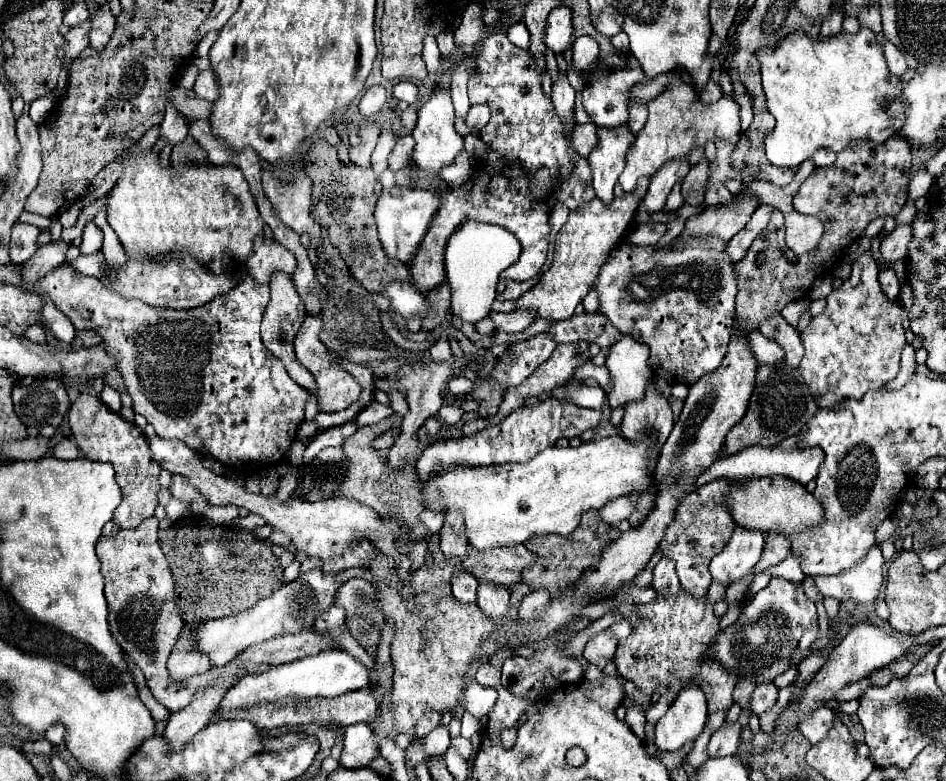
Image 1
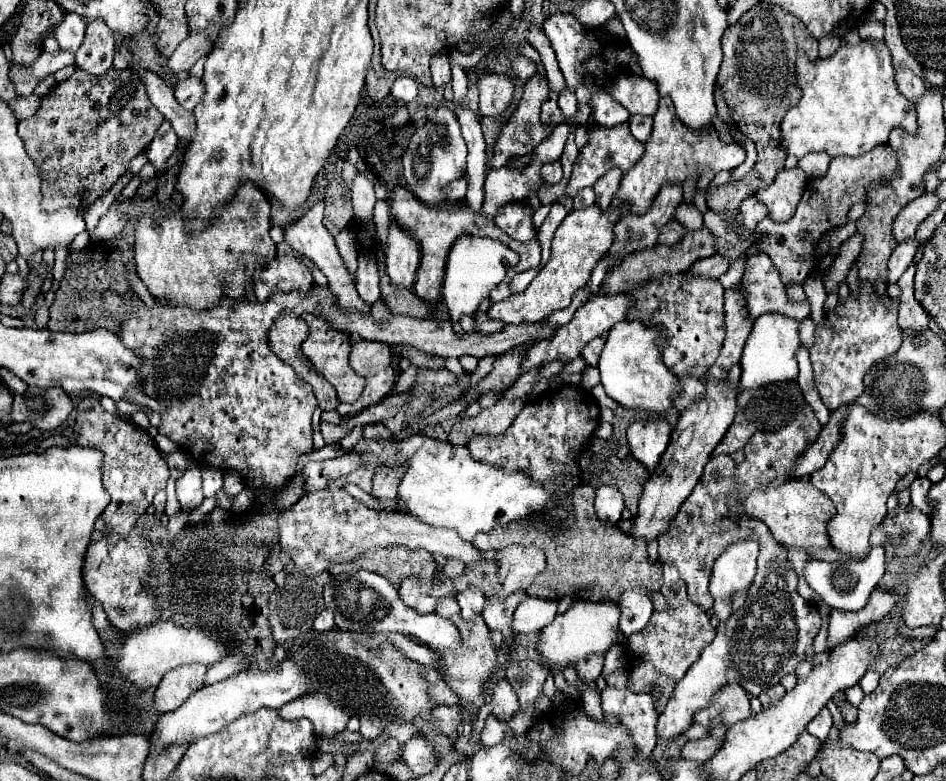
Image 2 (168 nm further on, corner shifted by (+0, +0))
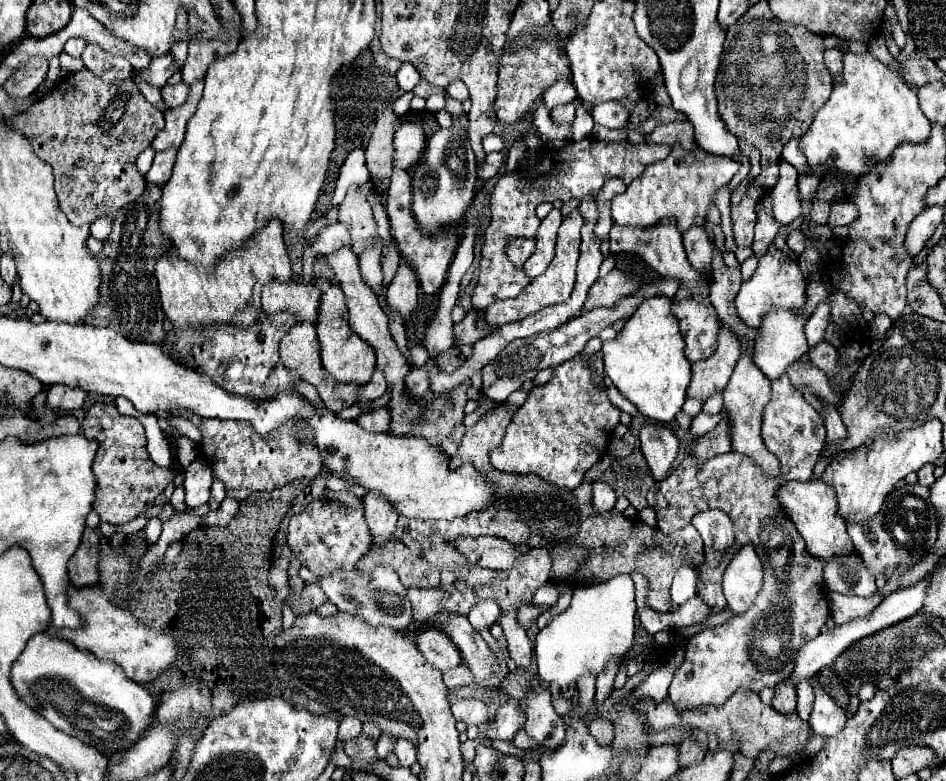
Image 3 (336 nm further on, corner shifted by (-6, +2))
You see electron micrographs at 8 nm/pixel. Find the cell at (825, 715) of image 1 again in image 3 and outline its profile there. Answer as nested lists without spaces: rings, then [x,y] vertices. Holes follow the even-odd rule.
[[[809,677],[809,683],[815,693],[815,703],[809,717],[809,725],[817,735],[831,737],[843,729],[847,721],[847,713],[821,689],[821,685],[817,683],[817,677]]]

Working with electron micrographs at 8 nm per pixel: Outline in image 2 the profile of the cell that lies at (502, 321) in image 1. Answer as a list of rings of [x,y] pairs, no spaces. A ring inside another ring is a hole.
[[[477,311],[477,315],[473,319],[475,319],[475,331],[483,333],[483,335],[497,333],[497,331],[501,331],[505,327],[503,321],[491,321],[485,311]]]

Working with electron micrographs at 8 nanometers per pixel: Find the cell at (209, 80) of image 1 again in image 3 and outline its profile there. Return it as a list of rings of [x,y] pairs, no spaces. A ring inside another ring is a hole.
[[[185,83],[165,85],[165,87],[161,89],[161,95],[163,95],[163,101],[165,101],[169,107],[181,107],[181,105],[185,105],[185,101],[187,101],[189,85],[185,85]]]

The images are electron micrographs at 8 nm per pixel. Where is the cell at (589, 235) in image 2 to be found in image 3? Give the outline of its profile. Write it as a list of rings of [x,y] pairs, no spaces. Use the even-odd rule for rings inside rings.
[[[575,209],[561,223],[561,229],[557,233],[555,259],[551,261],[551,265],[547,267],[547,271],[543,275],[539,275],[535,281],[531,281],[523,289],[523,293],[519,297],[505,299],[505,301],[495,301],[493,305],[489,305],[485,309],[485,321],[489,325],[503,325],[503,323],[511,323],[511,321],[521,321],[521,319],[525,319],[525,317],[541,311],[543,307],[563,303],[563,301],[567,301],[571,297],[571,291],[573,291],[573,285],[575,285],[575,277],[577,277],[577,261],[579,261],[579,245],[581,245],[579,231],[581,231],[581,227],[583,227],[583,217]]]

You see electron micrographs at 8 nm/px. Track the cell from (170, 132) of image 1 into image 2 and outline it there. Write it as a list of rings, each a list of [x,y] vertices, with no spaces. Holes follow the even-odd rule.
[[[163,121],[163,125],[159,127],[155,139],[151,141],[151,145],[147,149],[147,157],[149,157],[149,161],[151,161],[151,165],[155,167],[157,173],[165,171],[165,163],[171,157],[171,153],[175,151],[177,141],[179,139],[177,139],[173,127],[167,121]]]

